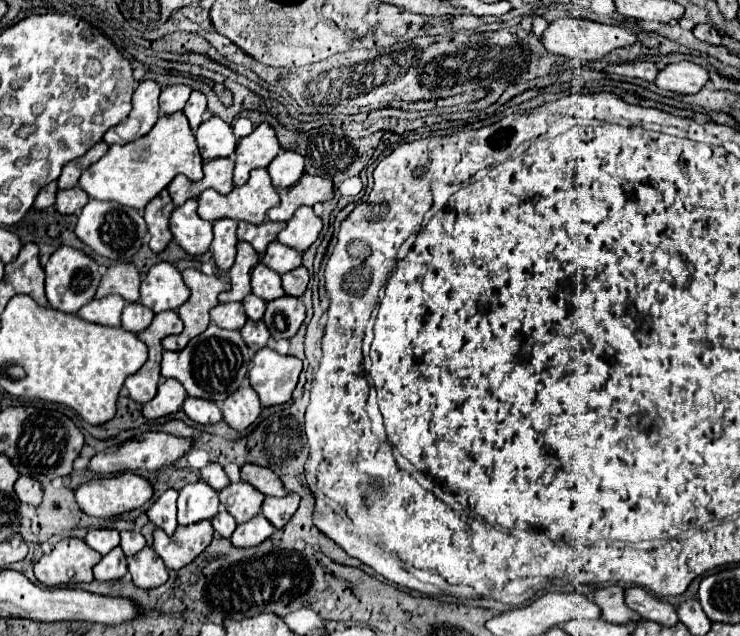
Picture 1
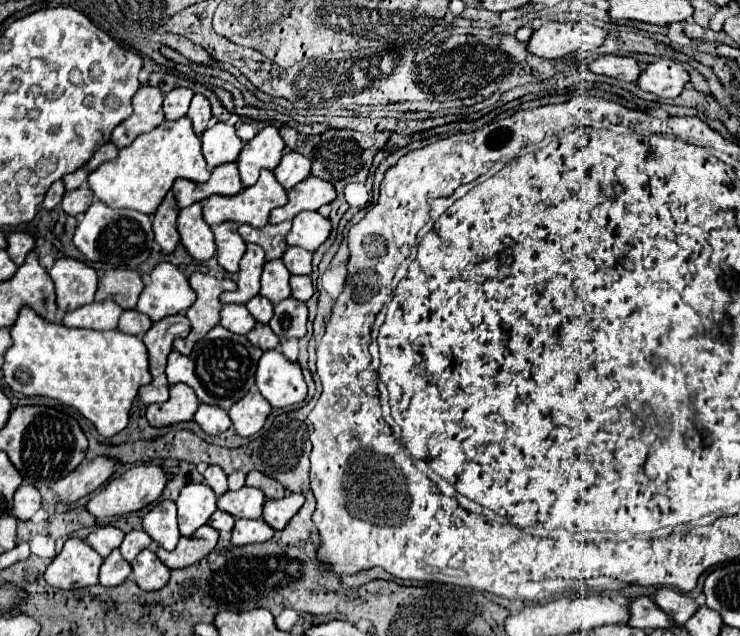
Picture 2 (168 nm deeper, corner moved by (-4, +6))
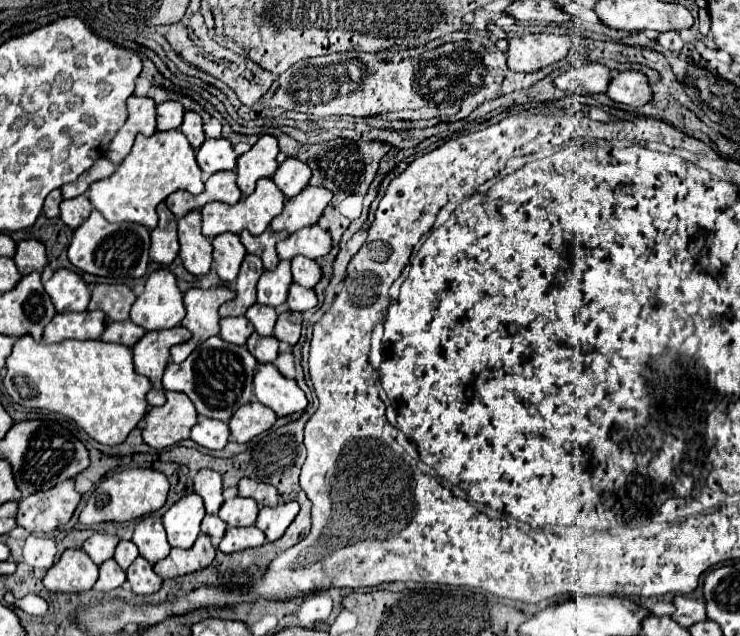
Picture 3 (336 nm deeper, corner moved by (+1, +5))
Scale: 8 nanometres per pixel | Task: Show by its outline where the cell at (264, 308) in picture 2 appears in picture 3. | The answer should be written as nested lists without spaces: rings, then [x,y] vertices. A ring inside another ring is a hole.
[[[254,303],[250,309],[248,309],[248,313],[246,313],[246,317],[252,321],[252,325],[256,327],[256,333],[258,335],[272,335],[272,331],[274,331],[274,325],[276,325],[276,319],[278,319],[278,315],[276,315],[276,311],[272,309],[272,307],[268,307],[268,305],[260,305],[260,303]]]

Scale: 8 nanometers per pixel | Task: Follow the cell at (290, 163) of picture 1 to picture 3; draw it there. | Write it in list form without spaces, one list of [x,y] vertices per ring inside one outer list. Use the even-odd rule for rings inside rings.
[[[288,157],[278,167],[278,171],[276,171],[276,175],[272,179],[284,191],[284,195],[290,199],[290,197],[296,197],[308,185],[310,177],[312,177],[310,167],[304,161]]]

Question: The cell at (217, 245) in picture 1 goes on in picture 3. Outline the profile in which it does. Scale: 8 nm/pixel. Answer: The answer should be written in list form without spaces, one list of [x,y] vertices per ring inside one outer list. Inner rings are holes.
[[[218,235],[212,241],[214,247],[214,269],[222,281],[232,283],[238,277],[240,263],[244,261],[244,245],[238,235]]]

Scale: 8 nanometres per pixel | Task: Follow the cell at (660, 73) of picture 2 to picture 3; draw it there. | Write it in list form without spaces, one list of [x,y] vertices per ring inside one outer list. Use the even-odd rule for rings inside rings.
[[[624,71],[624,73],[616,73],[610,79],[606,95],[614,103],[624,103],[630,107],[642,107],[644,103],[650,101],[652,91],[650,91],[650,85],[648,85],[644,73]]]

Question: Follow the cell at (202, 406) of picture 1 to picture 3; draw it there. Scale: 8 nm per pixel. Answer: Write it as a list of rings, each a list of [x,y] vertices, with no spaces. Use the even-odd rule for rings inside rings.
[[[198,419],[196,427],[192,429],[192,441],[210,451],[224,449],[230,441],[228,423],[220,423],[216,419]]]

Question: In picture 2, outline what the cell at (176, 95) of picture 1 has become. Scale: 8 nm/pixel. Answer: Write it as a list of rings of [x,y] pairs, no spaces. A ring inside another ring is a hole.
[[[173,88],[169,94],[165,94],[163,110],[165,110],[165,120],[177,120],[187,114],[187,108],[191,104],[193,92],[189,88]]]

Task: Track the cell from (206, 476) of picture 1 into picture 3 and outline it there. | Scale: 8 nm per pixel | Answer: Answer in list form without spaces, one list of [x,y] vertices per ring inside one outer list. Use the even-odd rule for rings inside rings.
[[[200,469],[194,477],[194,491],[204,499],[206,513],[216,513],[222,503],[222,475],[212,469]]]

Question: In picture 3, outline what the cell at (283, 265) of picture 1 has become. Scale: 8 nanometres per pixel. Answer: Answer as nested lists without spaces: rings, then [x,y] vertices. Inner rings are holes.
[[[298,255],[296,259],[292,259],[292,275],[294,283],[306,289],[314,289],[316,283],[322,279],[322,267],[318,265],[318,261]]]

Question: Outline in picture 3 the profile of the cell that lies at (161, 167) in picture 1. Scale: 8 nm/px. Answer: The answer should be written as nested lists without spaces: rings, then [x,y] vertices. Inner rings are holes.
[[[156,131],[152,137],[138,135],[132,151],[118,165],[116,173],[104,181],[96,181],[88,189],[88,199],[110,223],[130,221],[154,229],[158,225],[158,203],[180,189],[192,195],[204,191],[202,171],[194,159],[194,149],[180,131]]]

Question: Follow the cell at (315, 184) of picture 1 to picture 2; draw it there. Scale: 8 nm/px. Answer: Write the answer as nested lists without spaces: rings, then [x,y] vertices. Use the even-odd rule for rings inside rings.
[[[311,174],[309,178],[305,178],[297,186],[293,186],[293,190],[289,190],[287,196],[289,196],[289,202],[285,206],[271,210],[271,216],[269,216],[271,224],[279,224],[283,220],[293,220],[301,210],[319,210],[323,204],[333,202],[335,186],[327,180]]]

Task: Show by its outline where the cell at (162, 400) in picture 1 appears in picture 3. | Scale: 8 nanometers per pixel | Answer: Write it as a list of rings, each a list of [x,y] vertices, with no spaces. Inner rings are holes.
[[[168,391],[166,399],[166,405],[150,409],[142,429],[144,441],[156,451],[164,451],[184,439],[190,439],[190,429],[198,421],[188,395]]]

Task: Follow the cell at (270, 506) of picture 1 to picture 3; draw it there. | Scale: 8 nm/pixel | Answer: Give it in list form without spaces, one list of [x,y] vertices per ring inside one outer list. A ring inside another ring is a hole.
[[[296,501],[280,503],[276,507],[262,507],[256,519],[256,527],[266,535],[266,541],[276,541],[284,535],[288,525],[294,521],[298,509],[300,507]]]

